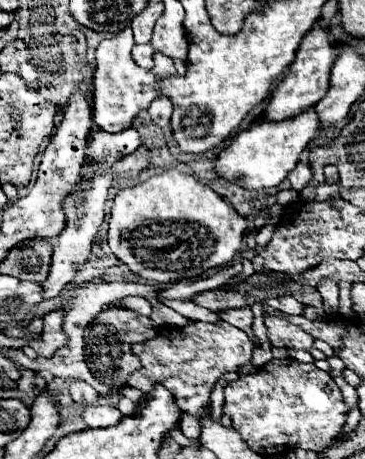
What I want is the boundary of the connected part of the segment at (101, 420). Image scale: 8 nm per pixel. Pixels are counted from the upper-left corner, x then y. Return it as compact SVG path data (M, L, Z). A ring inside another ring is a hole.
M99 405L99 407L87 407L81 417L83 417L83 421L85 421L89 427L101 427L101 429L113 427L113 425L121 423L121 419L123 419L123 415L121 415L119 409L101 407L101 405Z

